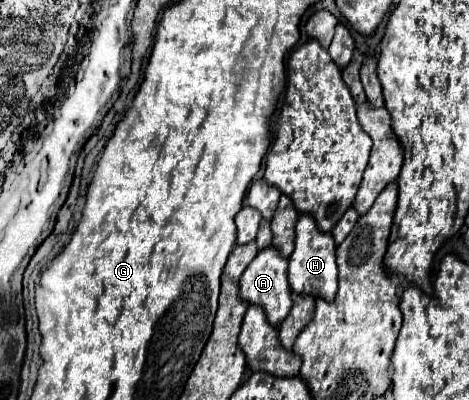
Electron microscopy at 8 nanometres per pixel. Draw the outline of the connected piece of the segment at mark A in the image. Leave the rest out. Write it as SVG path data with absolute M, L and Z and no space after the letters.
M274 247L262 249L252 259L252 263L246 267L246 271L242 273L240 283L238 283L238 297L244 299L246 303L260 305L266 313L268 323L272 323L274 327L278 327L282 323L282 319L288 315L288 311L292 307L292 291L290 291L290 285L286 283L286 263L288 263L288 259L280 257L280 253Z

